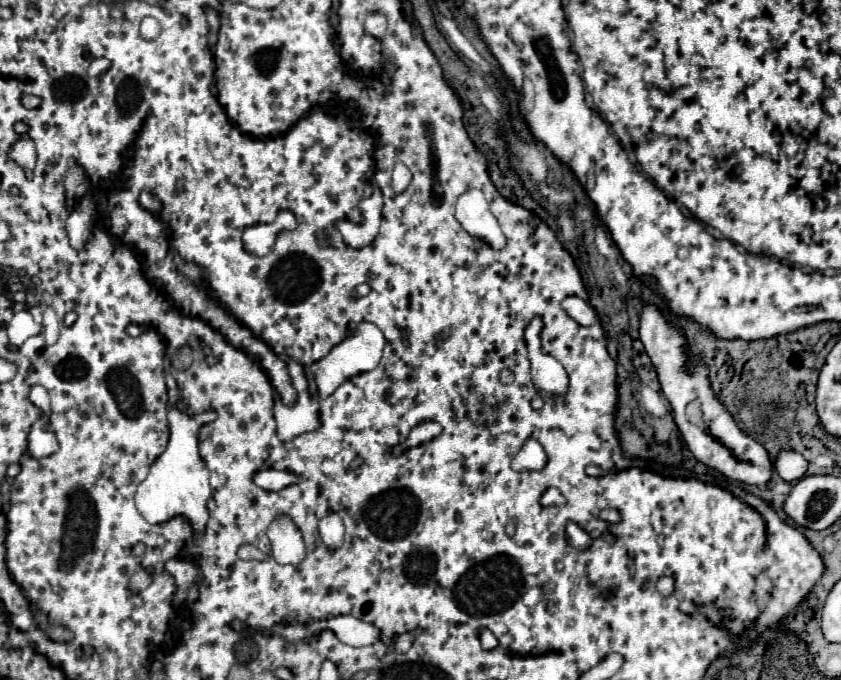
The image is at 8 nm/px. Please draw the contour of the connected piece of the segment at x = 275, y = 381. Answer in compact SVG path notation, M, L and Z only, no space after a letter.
M270 376L270 384L276 388L284 404L294 404L297 400L297 392L290 382L290 376Z

